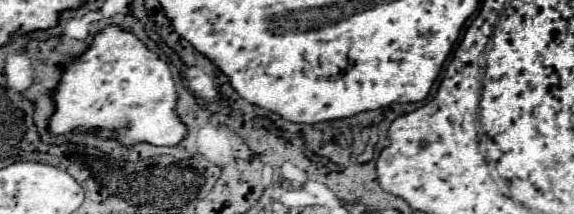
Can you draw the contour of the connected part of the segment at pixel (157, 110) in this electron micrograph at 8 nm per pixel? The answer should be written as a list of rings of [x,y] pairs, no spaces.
[[[110,23],[110,27],[106,27],[104,31],[96,31],[90,41],[90,47],[60,71],[62,77],[58,87],[50,91],[56,109],[48,119],[48,127],[46,127],[48,133],[66,135],[74,129],[82,129],[82,131],[92,131],[98,137],[114,137],[124,147],[132,147],[136,143],[176,147],[180,141],[184,141],[188,127],[180,121],[176,113],[178,93],[174,89],[174,81],[168,65],[122,25]]]

